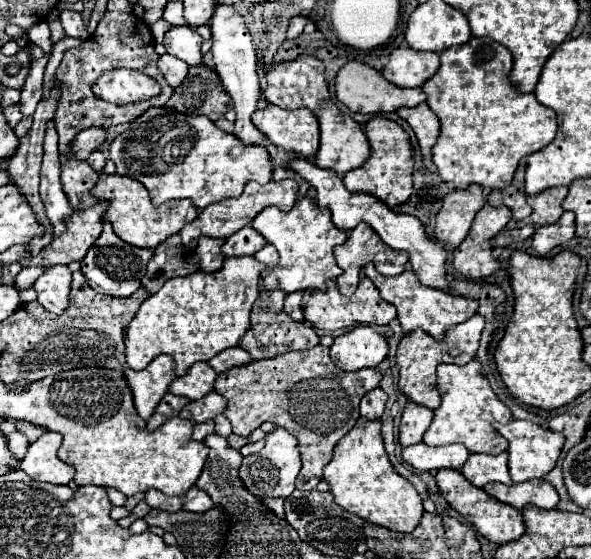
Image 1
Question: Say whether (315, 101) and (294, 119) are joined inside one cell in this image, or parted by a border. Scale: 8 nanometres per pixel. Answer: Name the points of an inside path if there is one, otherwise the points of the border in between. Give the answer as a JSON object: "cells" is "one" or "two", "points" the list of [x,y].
{"cells":"two","points":[[268,104],[284,108],[288,111],[308,108],[313,112],[320,124],[320,146],[314,159]]}

